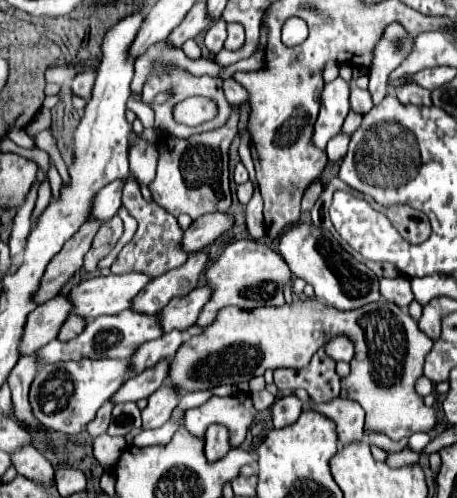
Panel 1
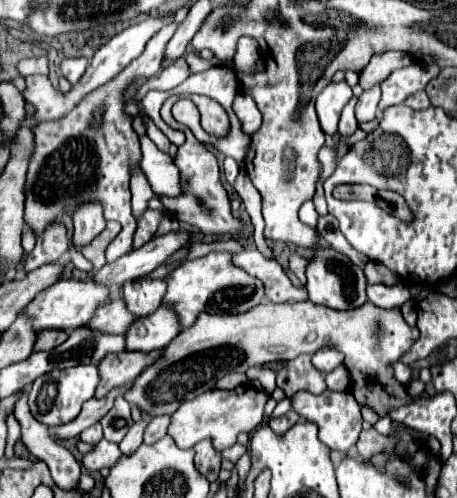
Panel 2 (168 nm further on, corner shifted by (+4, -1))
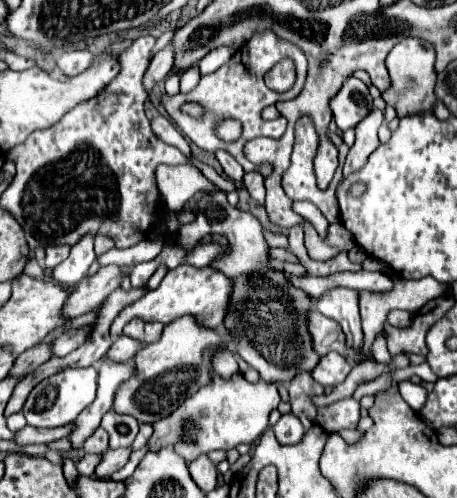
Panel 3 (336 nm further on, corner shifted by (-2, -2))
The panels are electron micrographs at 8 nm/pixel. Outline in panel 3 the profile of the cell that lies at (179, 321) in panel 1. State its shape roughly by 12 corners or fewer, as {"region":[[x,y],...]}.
{"region":[[120,334],[108,350],[112,360],[132,360],[140,340]]}

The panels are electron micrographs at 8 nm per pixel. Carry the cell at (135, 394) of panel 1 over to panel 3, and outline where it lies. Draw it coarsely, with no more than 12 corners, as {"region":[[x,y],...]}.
{"region":[[74,424],[60,428],[26,426],[16,432],[18,444],[50,444],[70,436]]}

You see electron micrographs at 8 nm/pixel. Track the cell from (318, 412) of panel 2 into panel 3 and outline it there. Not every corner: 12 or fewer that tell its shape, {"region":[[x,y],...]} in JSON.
{"region":[[344,398],[318,408],[326,434],[356,430],[360,402]]}

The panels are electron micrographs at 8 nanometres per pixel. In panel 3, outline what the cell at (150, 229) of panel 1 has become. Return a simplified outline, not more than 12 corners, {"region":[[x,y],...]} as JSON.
{"region":[[132,320],[124,334],[152,344],[160,340],[162,324]]}

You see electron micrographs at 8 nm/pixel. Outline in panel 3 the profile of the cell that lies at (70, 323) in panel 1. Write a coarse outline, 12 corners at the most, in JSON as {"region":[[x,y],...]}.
{"region":[[52,344],[24,350],[12,376],[24,376],[52,356]]}

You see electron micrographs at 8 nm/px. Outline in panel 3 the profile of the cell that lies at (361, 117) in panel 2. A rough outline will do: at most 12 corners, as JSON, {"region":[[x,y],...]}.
{"region":[[372,108],[356,126],[356,142],[348,152],[344,176],[364,166],[378,148],[380,108]]}

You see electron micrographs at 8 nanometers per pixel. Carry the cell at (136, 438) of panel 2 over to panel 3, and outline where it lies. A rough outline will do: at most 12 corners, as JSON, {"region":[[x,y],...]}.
{"region":[[130,446],[104,452],[96,468],[98,478],[108,478],[130,460]]}

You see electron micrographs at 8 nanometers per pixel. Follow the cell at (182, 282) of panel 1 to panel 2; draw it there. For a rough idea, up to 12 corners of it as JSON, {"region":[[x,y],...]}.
{"region":[[118,299],[84,323],[90,331],[122,335],[134,317]]}

